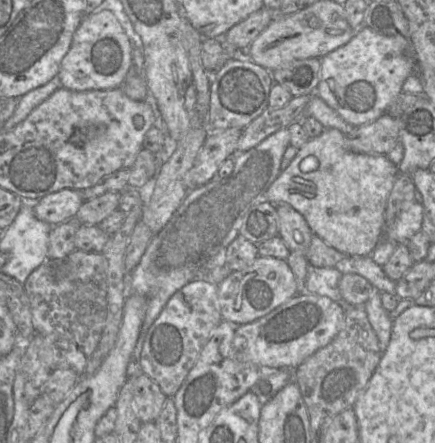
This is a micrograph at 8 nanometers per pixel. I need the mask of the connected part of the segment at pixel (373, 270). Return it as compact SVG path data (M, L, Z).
M349 256L339 261L335 268L342 274L362 276L380 292L395 294L396 282L388 278L370 256Z

